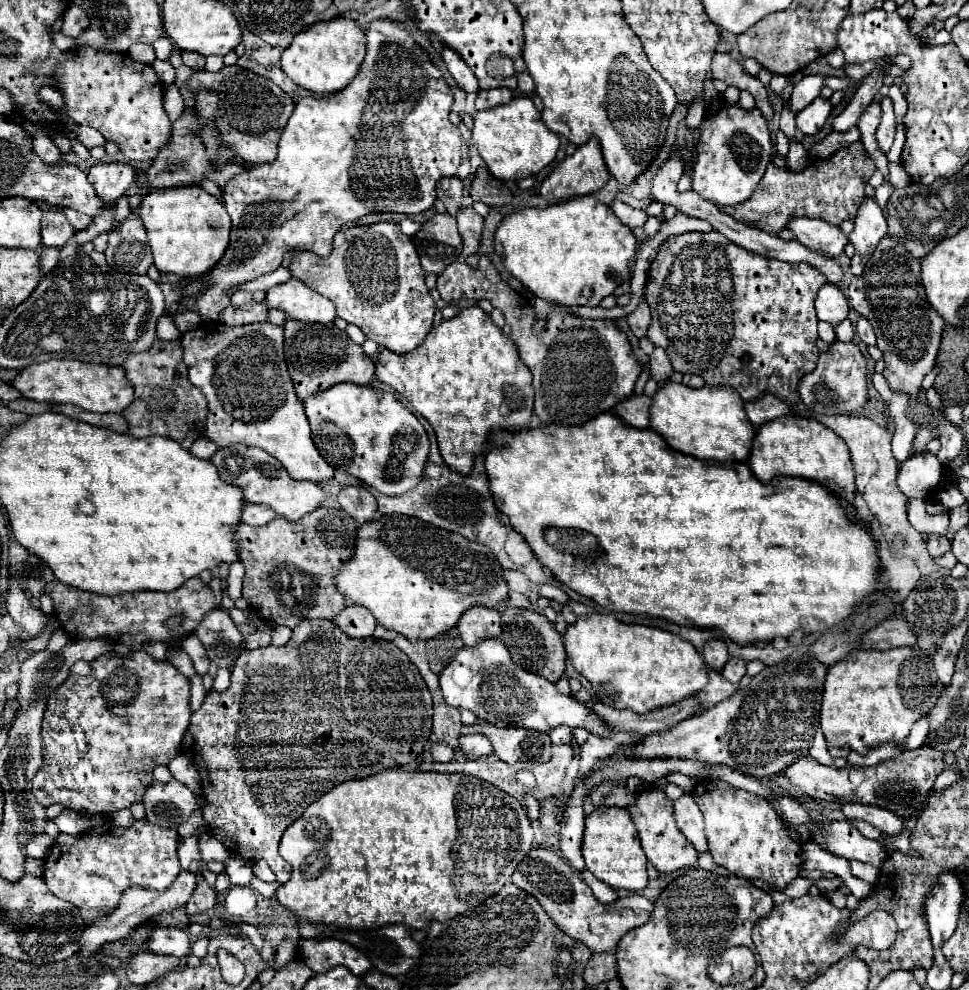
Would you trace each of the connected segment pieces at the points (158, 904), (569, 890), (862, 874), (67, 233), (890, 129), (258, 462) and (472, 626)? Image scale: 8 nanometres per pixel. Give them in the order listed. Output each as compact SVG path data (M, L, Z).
M180 870L178 878L174 880L174 886L170 886L170 890L166 890L166 892L164 892L164 890L146 890L146 888L142 888L142 886L134 886L134 888L126 890L126 892L122 894L122 898L120 898L120 902L118 902L118 906L116 906L114 912L110 912L106 918L98 918L98 922L92 922L92 924L86 926L86 930L84 930L82 938L80 938L80 952L78 952L78 956L80 956L80 960L82 960L82 966L88 964L88 960L92 958L92 954L94 954L102 944L114 942L114 940L122 940L122 938L126 938L136 926L140 926L140 924L156 918L158 914L162 914L162 912L172 912L172 910L182 908L182 906L188 902L188 898L192 896L196 884L198 884L198 878L196 878L194 872Z
M534 846L528 856L518 864L516 872L512 874L512 882L534 896L550 914L552 922L560 926L564 934L570 938L586 944L592 952L614 952L620 938L632 930L642 926L644 922L650 920L650 914L654 912L654 904L640 896L628 896L626 898L626 908L618 908L616 904L602 904L594 898L590 886L580 878L580 874L552 848L546 846Z
M856 860L850 862L850 868L852 868L852 874L854 874L856 878L866 880L866 882L870 882L870 884L874 884L874 882L878 880L878 874L880 874L878 868L874 868L874 866L870 866L870 864L856 862Z
M48 210L42 216L42 244L62 248L76 230L66 222L66 216L60 210Z
M886 96L886 98L882 98L882 120L880 120L880 126L876 132L876 140L878 140L878 146L882 152L890 150L894 136L896 136L896 128L898 128L898 120L890 108L890 98Z
M244 444L224 446L224 448L218 448L212 462L218 468L224 482L240 486L244 490L246 502L266 504L266 506L274 508L276 514L280 514L292 522L298 522L304 514L316 510L324 500L324 488L322 486L318 486L316 482L292 480L288 476L288 472L280 466L280 462L274 456L262 452L260 448L244 446Z
M474 606L462 614L456 628L466 646L476 646L476 642L480 640L500 636L502 632L500 612L492 608L484 608L484 606Z

